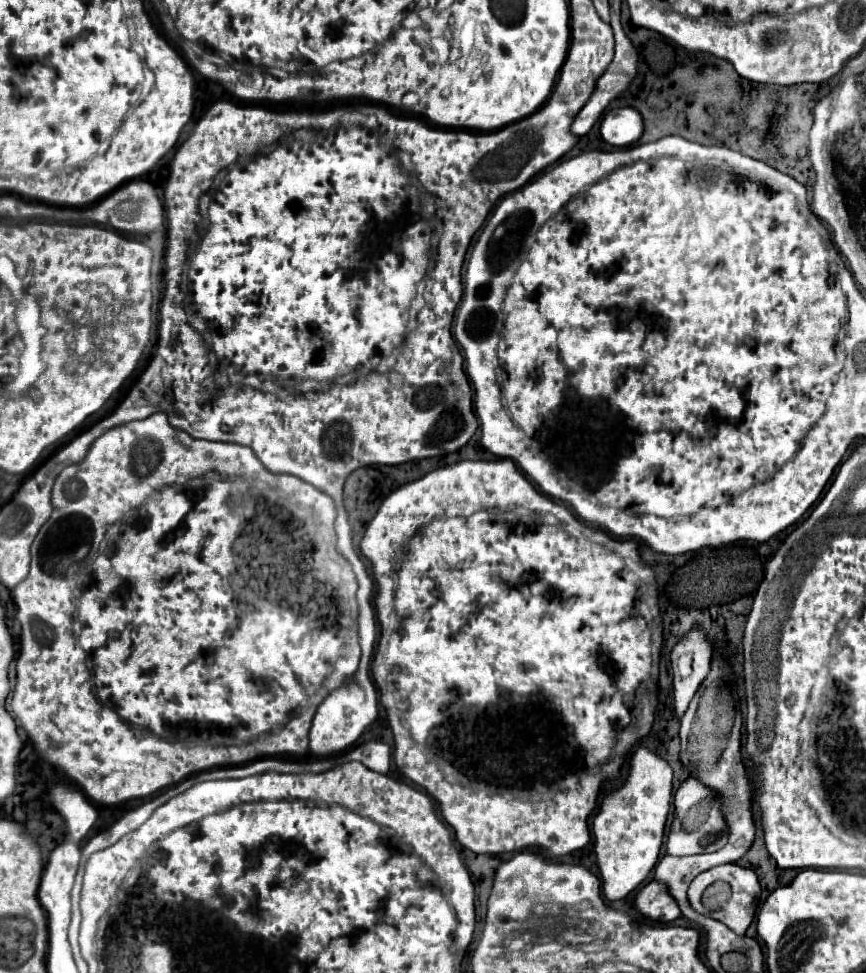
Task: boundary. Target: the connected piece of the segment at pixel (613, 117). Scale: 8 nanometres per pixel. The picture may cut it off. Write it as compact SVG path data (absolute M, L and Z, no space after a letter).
M612 108L604 114L600 124L602 138L618 148L636 144L644 134L644 118L634 108Z

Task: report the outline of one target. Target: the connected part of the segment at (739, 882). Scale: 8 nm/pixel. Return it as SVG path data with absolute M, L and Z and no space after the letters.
M724 864L724 866L714 866L714 868L698 874L688 888L688 900L696 912L724 922L730 930L734 930L736 934L742 936L748 930L750 922L754 920L760 892L762 890L760 890L758 876L754 874L754 870L742 868L738 864Z

